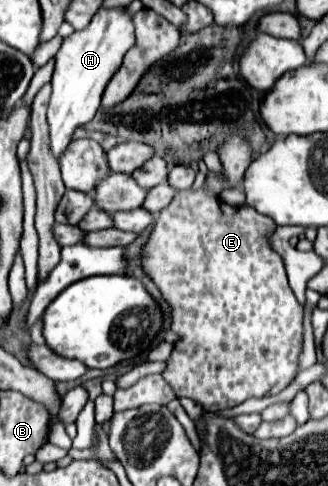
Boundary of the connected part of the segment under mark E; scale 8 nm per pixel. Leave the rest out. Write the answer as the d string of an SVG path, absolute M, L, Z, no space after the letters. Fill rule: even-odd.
M235 131L235 133L227 135L227 139L223 141L223 145L219 147L217 153L219 153L223 171L221 173L207 171L207 181L205 181L205 185L201 189L197 189L197 191L193 191L193 189L179 191L175 195L175 199L171 201L171 205L159 213L157 223L155 223L155 227L151 231L151 237L147 241L145 255L143 255L143 269L157 283L157 287L161 289L161 293L165 295L165 299L169 301L169 305L173 307L173 325L171 325L171 329L181 337L175 343L175 349L173 349L173 353L171 353L171 357L167 361L167 371L163 373L163 377L175 389L177 397L189 397L189 399L201 403L201 407L205 411L229 409L229 407L235 407L235 405L247 401L249 397L277 395L279 391L283 391L295 379L297 369L299 369L299 355L303 351L303 307L299 305L299 301L295 299L295 295L293 295L293 291L291 291L291 287L287 283L287 275L285 275L285 267L283 267L281 255L271 247L271 235L273 235L273 231L275 231L277 225L267 215L257 213L249 205L233 207L233 205L227 205L227 203L223 203L219 199L219 195L225 189L243 183L243 175L245 175L249 163L253 161L253 147L251 147L251 143L249 143L249 139L247 139L247 135L243 131Z

